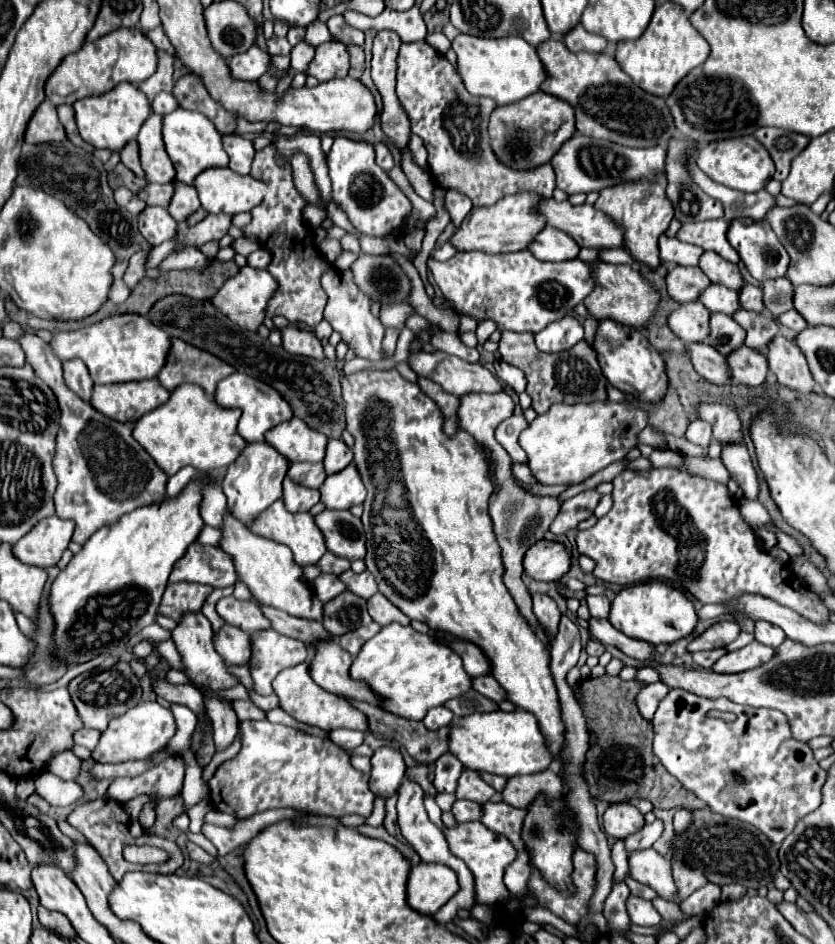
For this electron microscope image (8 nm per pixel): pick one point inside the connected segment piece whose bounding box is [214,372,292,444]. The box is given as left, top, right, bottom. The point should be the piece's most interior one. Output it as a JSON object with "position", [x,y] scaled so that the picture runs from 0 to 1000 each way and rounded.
{"position":[314,432]}

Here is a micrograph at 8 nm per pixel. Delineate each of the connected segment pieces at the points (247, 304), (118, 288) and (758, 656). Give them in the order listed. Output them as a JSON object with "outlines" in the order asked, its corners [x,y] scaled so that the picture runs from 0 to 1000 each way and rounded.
{"outlines":[[[[295,282],[280,294],[271,297],[266,301],[266,305],[261,305],[261,309],[254,316],[249,316],[249,320],[256,322],[256,326],[261,326],[261,331],[266,331],[273,339],[285,343],[287,347],[307,352],[316,343],[319,318],[323,318],[323,314],[328,314],[328,305],[333,305],[333,301],[328,301],[328,294],[319,286]]],[[[139,288],[139,294],[137,294],[137,301],[134,301],[137,305],[132,307],[132,320],[137,320],[137,322],[146,322],[153,314],[156,314],[156,305],[151,303],[151,299],[146,297],[146,294],[141,294],[141,288]]],[[[903,678],[881,691],[867,693],[853,706],[853,710],[860,714],[881,714],[881,712],[891,712],[898,708],[908,708],[908,703],[917,703],[917,699],[925,699],[927,695],[929,695],[927,686],[922,686],[917,682],[908,682]]]]}

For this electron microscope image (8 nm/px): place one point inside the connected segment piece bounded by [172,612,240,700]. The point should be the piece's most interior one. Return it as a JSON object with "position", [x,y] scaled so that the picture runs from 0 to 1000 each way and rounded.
{"position":[232,677]}

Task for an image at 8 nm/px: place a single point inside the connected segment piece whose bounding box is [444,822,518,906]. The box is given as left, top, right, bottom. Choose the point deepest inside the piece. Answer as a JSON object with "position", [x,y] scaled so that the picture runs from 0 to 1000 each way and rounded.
{"position":[583,905]}

